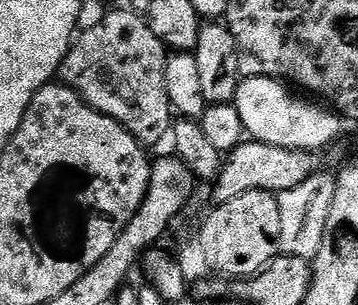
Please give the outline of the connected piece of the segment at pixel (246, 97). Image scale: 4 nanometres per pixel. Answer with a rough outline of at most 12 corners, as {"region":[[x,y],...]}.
{"region":[[273,77],[243,78],[251,140],[324,151],[341,118]]}

